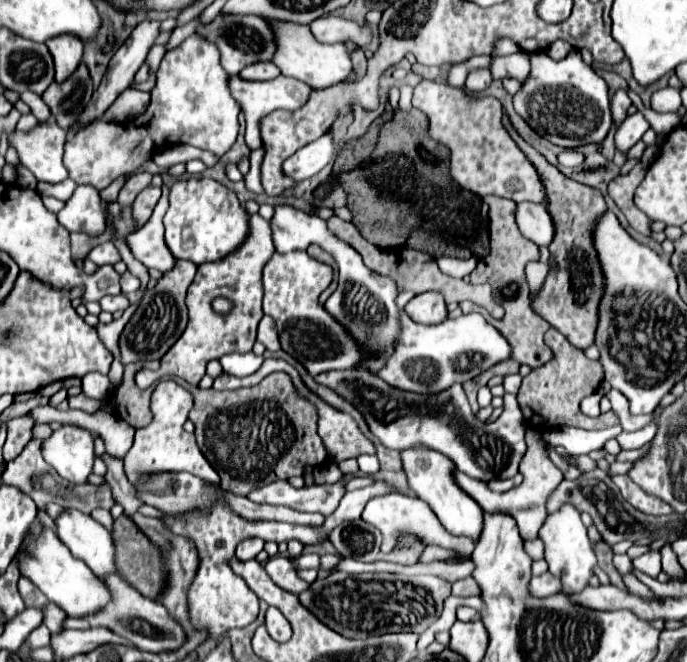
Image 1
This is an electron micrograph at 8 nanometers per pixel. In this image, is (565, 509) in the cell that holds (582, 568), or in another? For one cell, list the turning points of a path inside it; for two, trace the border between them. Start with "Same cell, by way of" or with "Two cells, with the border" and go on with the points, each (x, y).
Same cell, by way of (565, 539)

